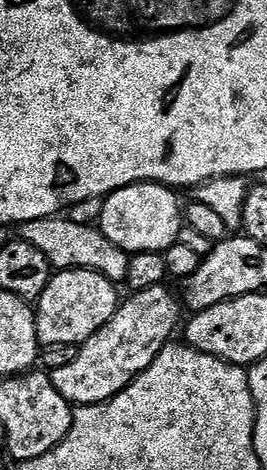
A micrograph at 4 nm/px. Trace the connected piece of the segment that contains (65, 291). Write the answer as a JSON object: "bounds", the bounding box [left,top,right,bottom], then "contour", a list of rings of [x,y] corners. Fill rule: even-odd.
{"bounds":[34,269,121,346],"contour":[[[60,269],[41,291],[34,306],[40,346],[53,343],[73,343],[81,346],[88,341],[113,315],[121,304],[116,282],[91,269]]]}

